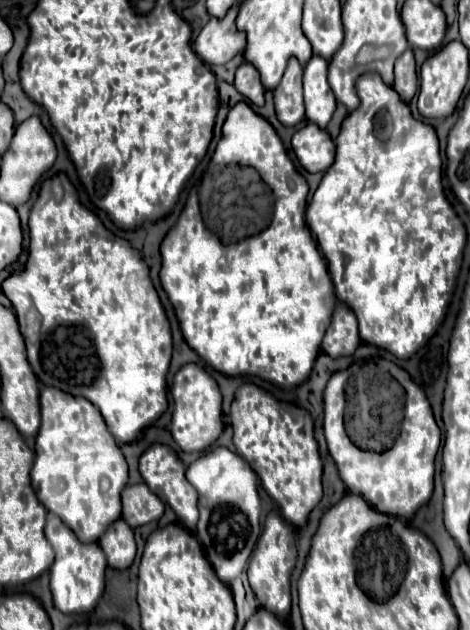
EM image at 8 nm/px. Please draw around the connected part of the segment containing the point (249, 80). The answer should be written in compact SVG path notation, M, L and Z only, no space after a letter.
M241 63L237 73L235 73L235 87L239 93L243 93L253 105L261 107L263 105L263 95L265 87L261 83L259 71L251 63Z

